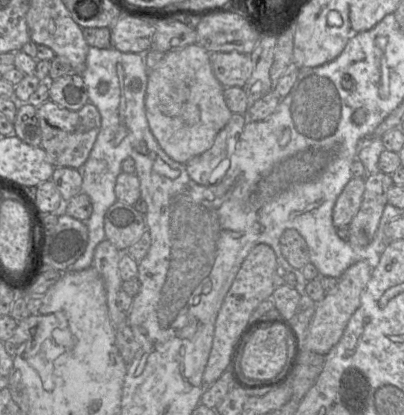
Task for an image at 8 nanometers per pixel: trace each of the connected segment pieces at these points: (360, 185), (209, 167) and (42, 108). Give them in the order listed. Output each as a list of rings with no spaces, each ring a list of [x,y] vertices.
[[[353,177],[340,193],[333,208],[336,228],[348,227],[358,213],[365,192],[365,178]]]
[[[232,114],[228,123],[217,134],[212,147],[185,164],[193,181],[201,185],[214,185],[225,176],[247,121],[245,114]]]
[[[51,101],[37,107],[36,116],[41,129],[41,147],[54,167],[81,169],[87,161],[101,128],[101,115],[97,107],[88,102],[78,111],[71,111]]]

